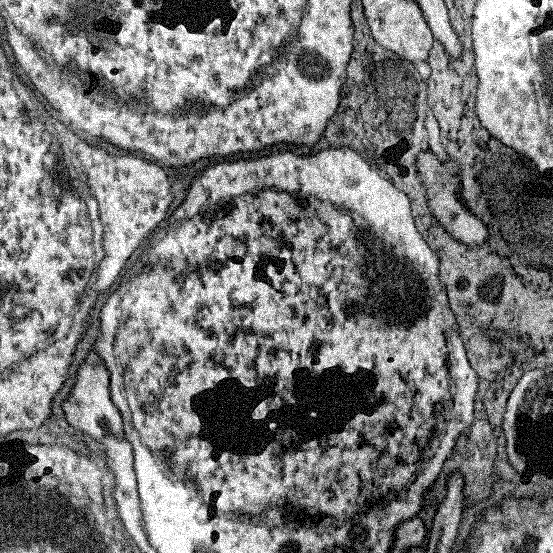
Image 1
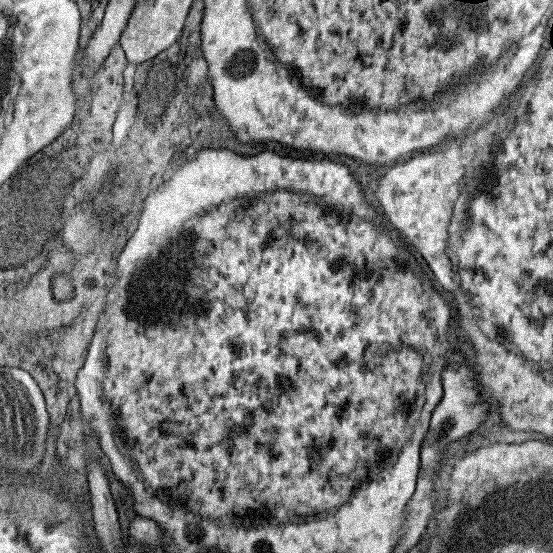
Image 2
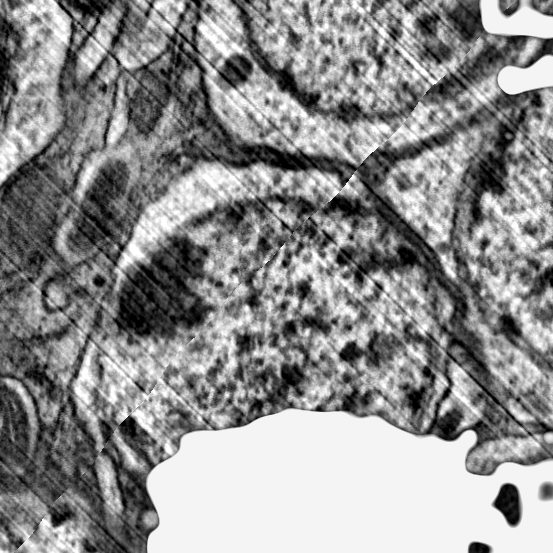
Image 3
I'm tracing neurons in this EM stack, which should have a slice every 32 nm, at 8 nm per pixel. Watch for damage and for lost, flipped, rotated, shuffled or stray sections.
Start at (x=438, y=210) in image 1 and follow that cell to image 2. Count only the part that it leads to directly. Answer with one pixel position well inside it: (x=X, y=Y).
(x=113, y=174)

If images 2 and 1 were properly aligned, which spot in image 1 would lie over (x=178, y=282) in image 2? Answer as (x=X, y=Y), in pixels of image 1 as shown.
(x=374, y=282)

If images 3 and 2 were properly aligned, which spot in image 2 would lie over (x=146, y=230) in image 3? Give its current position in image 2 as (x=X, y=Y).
(x=153, y=222)

